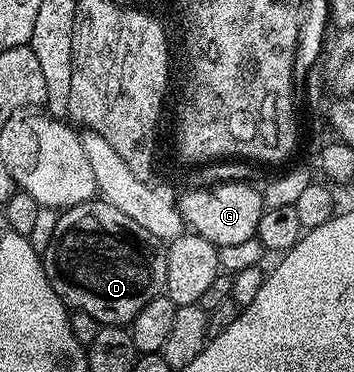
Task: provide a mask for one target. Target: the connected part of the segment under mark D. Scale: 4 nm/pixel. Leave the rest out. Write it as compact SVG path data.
M100 198L66 208L58 215L55 234L51 234L51 242L43 253L43 263L47 278L61 301L70 309L91 314L101 326L132 325L139 310L165 290L167 258L162 241L143 230L135 218L127 218L127 214L115 210L115 206Z

